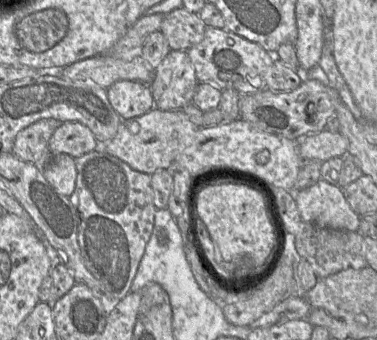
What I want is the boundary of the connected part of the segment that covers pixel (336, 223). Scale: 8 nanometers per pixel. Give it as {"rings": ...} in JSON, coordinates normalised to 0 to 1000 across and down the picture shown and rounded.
{"rings":[[[849,526],[833,544],[780,568],[788,615],[801,650],[844,668],[952,682],[958,638],[928,609],[910,556],[894,541]]]}

